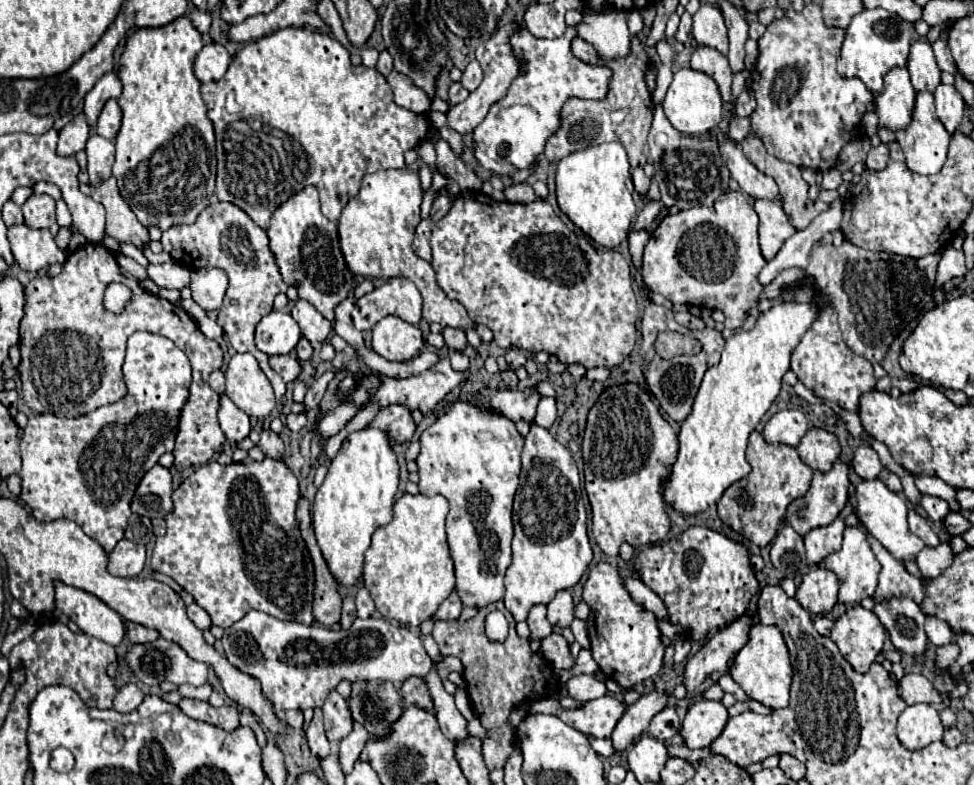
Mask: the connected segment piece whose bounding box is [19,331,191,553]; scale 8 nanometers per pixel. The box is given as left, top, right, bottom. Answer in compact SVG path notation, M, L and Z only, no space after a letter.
M133 333L127 341L127 357L123 365L123 377L127 385L127 395L111 405L97 407L95 411L79 417L57 417L53 413L35 413L29 417L27 427L23 429L21 441L21 479L23 493L21 501L31 509L31 515L37 521L55 521L71 519L75 521L85 535L95 539L107 553L125 537L127 519L131 515L131 499L143 475L157 465L159 457L175 449L175 435L179 431L179 415L183 403L189 399L191 387L191 363L179 347L155 333Z

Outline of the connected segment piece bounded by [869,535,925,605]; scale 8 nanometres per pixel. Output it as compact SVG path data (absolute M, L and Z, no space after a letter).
M869 535L869 543L883 567L879 573L875 601L883 601L893 595L909 595L917 605L921 605L925 599L925 591L923 591L921 581L915 575L911 575L899 561L895 561L871 535Z

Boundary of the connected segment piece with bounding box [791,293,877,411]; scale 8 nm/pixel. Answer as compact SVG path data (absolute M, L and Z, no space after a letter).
M819 293L819 301L823 301L825 307L819 309L817 321L811 325L811 329L803 335L801 343L793 351L791 369L799 377L799 381L805 383L809 389L813 389L819 397L831 399L841 409L857 411L859 397L865 391L871 391L875 387L875 383L877 383L877 379L873 377L873 365L867 359L863 359L861 355L855 355L845 345L841 329L837 325L835 309L829 305L827 297Z

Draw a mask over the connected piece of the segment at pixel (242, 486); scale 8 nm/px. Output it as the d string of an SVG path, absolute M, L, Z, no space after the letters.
M267 457L261 463L245 461L231 465L207 463L173 491L175 509L165 515L167 535L157 537L151 567L153 571L173 577L187 593L193 595L195 603L211 615L213 625L223 629L231 627L251 609L265 611L283 621L311 625L315 571L295 517L299 497L299 479L283 459Z

